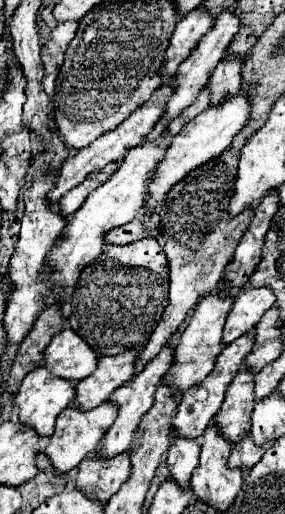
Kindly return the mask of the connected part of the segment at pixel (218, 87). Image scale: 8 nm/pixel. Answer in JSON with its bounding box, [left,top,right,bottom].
[208,50,244,104]

